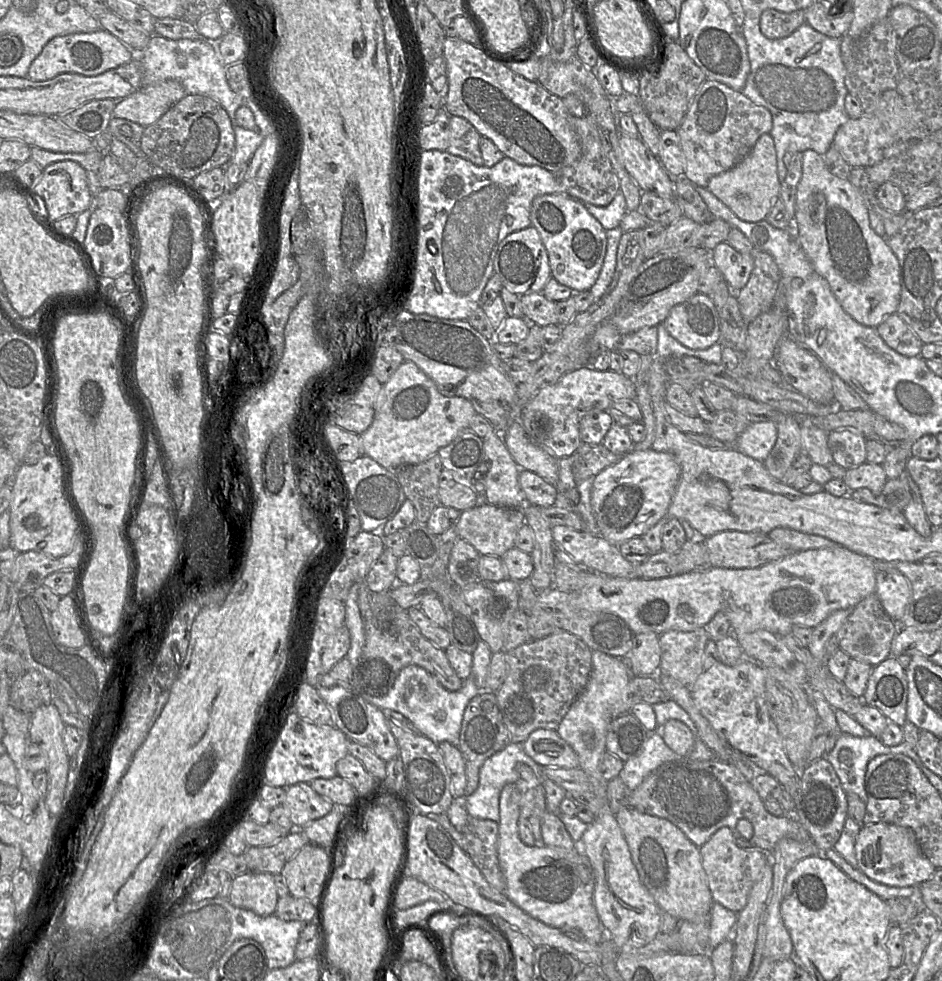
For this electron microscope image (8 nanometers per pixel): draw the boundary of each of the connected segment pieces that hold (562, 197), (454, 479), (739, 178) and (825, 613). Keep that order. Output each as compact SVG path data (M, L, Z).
M566 193L536 197L532 202L530 218L531 226L538 231L547 250L552 278L574 291L589 291L599 277L607 249L606 230L600 222L589 213L583 202Z
M444 468L439 476L438 493L442 506L451 507L460 512L477 505L477 492L469 487L456 472Z
M769 133L763 134L756 144L733 168L712 177L706 188L727 205L736 216L746 222L765 220L779 197L782 181L778 176L777 153Z
M836 545L831 548L821 548L813 550L804 550L800 552L790 553L778 561L762 565L757 568L745 569L730 569L721 567L710 567L702 570L695 570L691 572L681 573L674 576L662 579L627 579L614 576L600 576L600 580L591 587L585 587L579 591L581 596L581 603L588 609L595 609L602 612L610 612L621 618L629 627L633 635L653 632L661 635L667 631L683 631L690 632L698 628L704 628L706 624L718 613L724 613L731 626L732 635L751 633L757 630L766 630L778 637L791 634L794 626L803 626L807 628L815 628L821 624L832 612L836 610L850 609L857 606L867 596L875 592L876 585L876 564L875 561L869 557L855 553L842 545Z

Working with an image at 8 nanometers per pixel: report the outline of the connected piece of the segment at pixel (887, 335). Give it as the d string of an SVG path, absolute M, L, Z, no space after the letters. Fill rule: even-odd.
M897 314L888 315L876 329L885 343L899 354L920 356L924 343Z

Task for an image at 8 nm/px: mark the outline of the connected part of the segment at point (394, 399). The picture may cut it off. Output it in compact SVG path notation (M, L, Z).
M404 360L389 380L382 385L381 391L375 402L375 412L372 424L360 435L364 448L364 454L388 470L396 470L403 466L422 463L432 455L436 454L440 448L450 444L463 431L469 430L470 421L476 414L477 412L469 400L460 396L446 396L442 394L437 385L415 363Z

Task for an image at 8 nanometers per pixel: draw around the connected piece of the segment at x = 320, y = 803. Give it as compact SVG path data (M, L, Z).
M297 783L286 788L282 804L295 827L304 827L329 814L334 804L318 794L309 783Z

